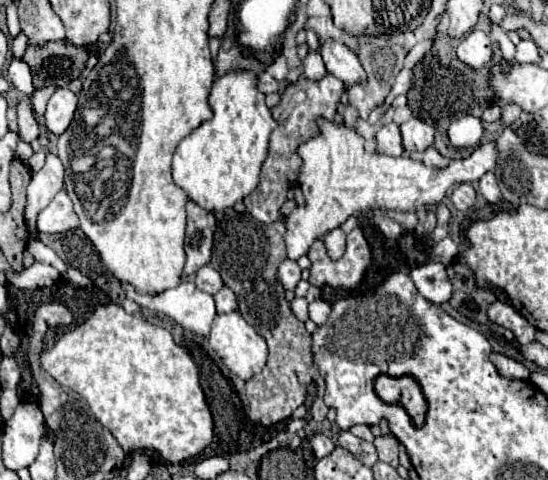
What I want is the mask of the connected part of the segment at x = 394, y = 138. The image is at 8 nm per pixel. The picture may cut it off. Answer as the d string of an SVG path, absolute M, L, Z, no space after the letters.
M390 122L390 124L384 124L378 134L376 134L376 140L378 140L378 152L380 154L386 154L386 156L400 156L404 152L402 148L402 136L400 136L400 128Z

